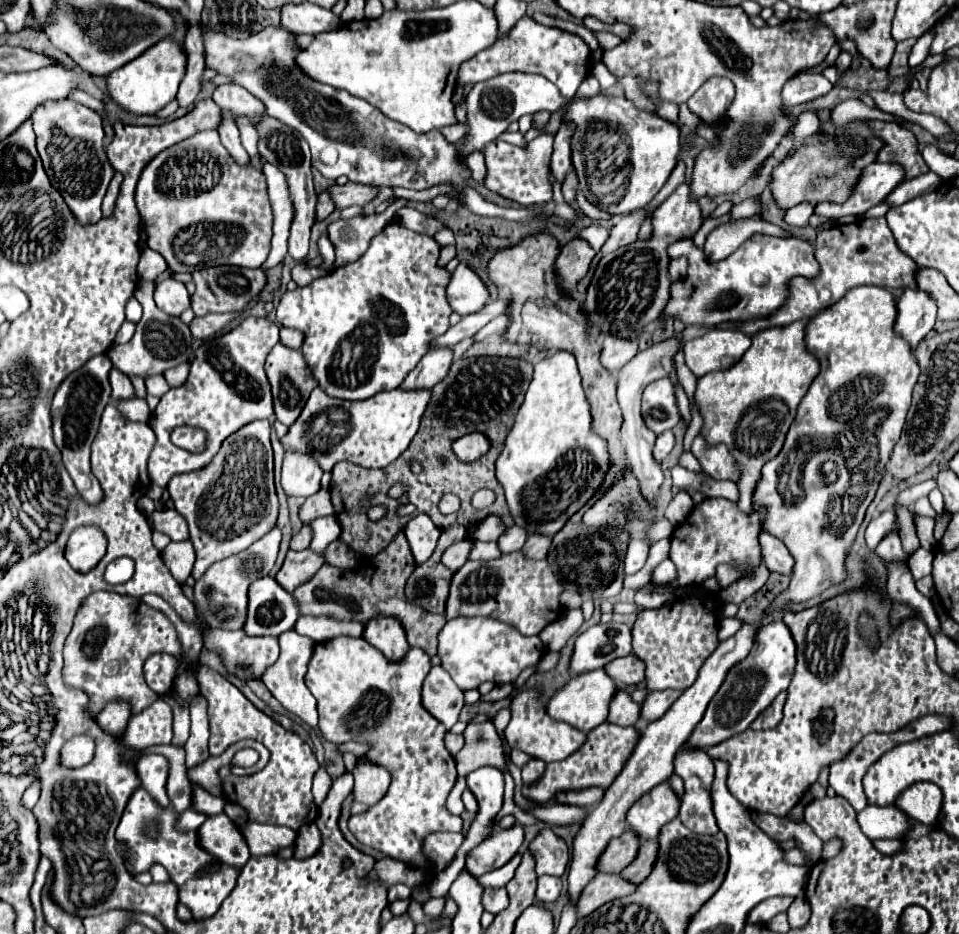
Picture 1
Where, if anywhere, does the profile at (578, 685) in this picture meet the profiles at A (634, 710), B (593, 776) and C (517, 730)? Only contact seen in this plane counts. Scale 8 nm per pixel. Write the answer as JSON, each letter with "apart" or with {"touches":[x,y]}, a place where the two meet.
{"A":{"touches":[610,703]},"B":{"touches":[596,726]},"C":{"touches":[563,721]}}

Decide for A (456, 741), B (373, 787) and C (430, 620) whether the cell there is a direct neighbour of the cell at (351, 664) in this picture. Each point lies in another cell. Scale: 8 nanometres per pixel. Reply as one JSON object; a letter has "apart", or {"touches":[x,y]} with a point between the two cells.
{"A":{"touches":[445,746]},"B":{"touches":[388,787]},"C":{"touches":[422,650]}}

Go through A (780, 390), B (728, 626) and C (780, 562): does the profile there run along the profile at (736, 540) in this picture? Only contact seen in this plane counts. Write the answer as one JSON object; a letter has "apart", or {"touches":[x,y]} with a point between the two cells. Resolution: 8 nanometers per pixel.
{"A":{"touches":[742,510]},"B":"apart","C":{"touches":[760,545]}}

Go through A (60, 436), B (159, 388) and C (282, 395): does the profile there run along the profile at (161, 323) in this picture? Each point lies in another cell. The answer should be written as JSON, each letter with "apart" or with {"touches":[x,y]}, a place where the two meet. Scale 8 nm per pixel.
{"A":{"touches":[110,359]},"B":{"touches":[153,375]},"C":"apart"}

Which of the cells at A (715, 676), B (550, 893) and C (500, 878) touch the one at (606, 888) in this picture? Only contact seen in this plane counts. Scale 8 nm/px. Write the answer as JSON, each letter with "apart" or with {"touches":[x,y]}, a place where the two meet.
{"A":{"touches":[585,886]},"B":"apart","C":"apart"}

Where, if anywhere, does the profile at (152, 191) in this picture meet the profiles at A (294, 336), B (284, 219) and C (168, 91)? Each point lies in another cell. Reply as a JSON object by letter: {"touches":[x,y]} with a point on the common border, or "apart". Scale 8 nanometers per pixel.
{"A":"apart","B":{"touches":[273,217]},"C":"apart"}

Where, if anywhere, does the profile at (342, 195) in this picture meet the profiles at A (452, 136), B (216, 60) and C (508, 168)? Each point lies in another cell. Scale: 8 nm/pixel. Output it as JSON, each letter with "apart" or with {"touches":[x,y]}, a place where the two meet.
{"A":"apart","B":{"touches":[364,183]},"C":"apart"}

